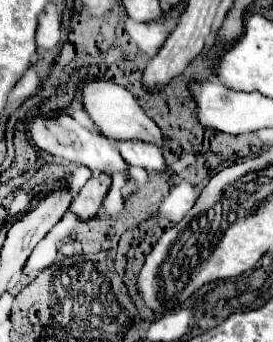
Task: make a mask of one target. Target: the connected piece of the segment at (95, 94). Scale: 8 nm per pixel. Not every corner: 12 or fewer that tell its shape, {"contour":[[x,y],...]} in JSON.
{"contour":[[86,80],[80,102],[110,143],[164,144],[136,98],[112,80]]}

